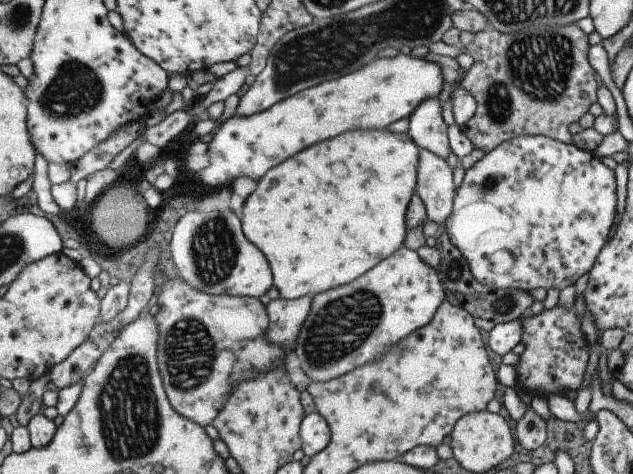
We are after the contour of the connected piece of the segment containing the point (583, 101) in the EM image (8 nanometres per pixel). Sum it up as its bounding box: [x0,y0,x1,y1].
[457,23,597,152]

